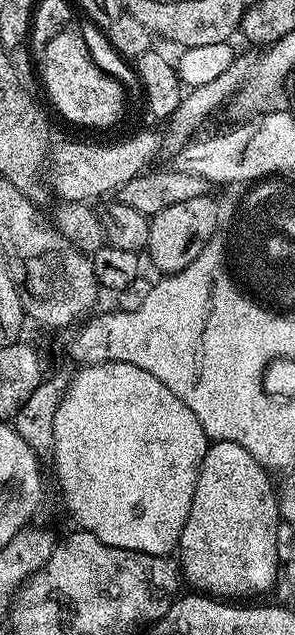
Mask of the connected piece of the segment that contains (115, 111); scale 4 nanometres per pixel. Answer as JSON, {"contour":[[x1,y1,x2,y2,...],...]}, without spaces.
{"contour":[[76,27,63,29,60,34,54,36,45,47,45,53,38,58,38,77,42,82,42,89,48,92,52,105,68,121,76,125,85,125,88,129,108,129,120,121,124,113,124,89,107,73,100,69,98,62,92,58,88,50,88,41,76,30]]}

